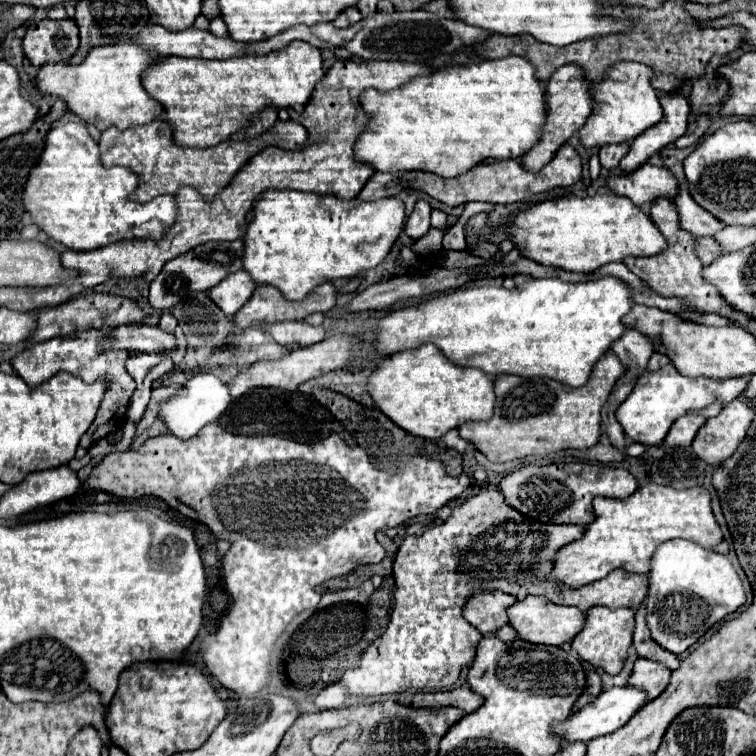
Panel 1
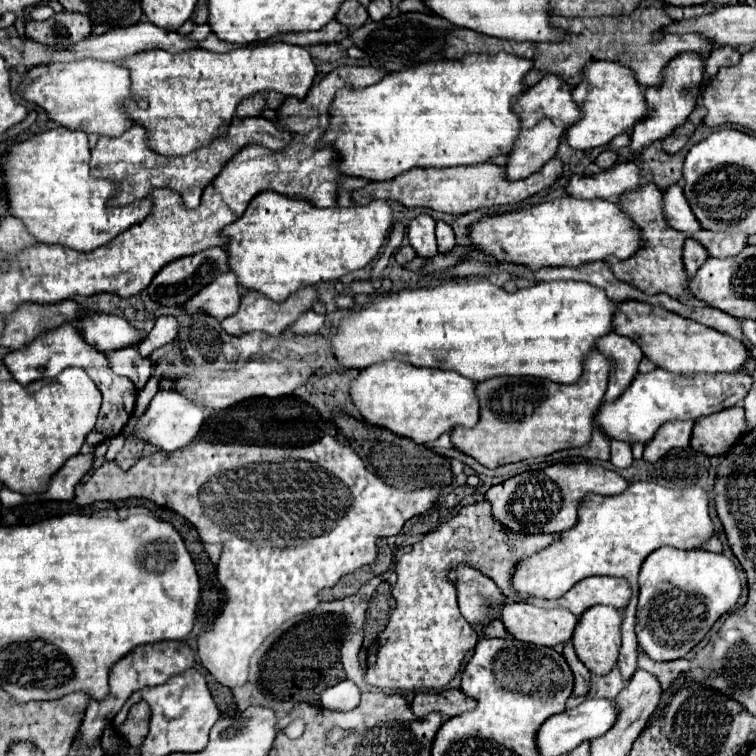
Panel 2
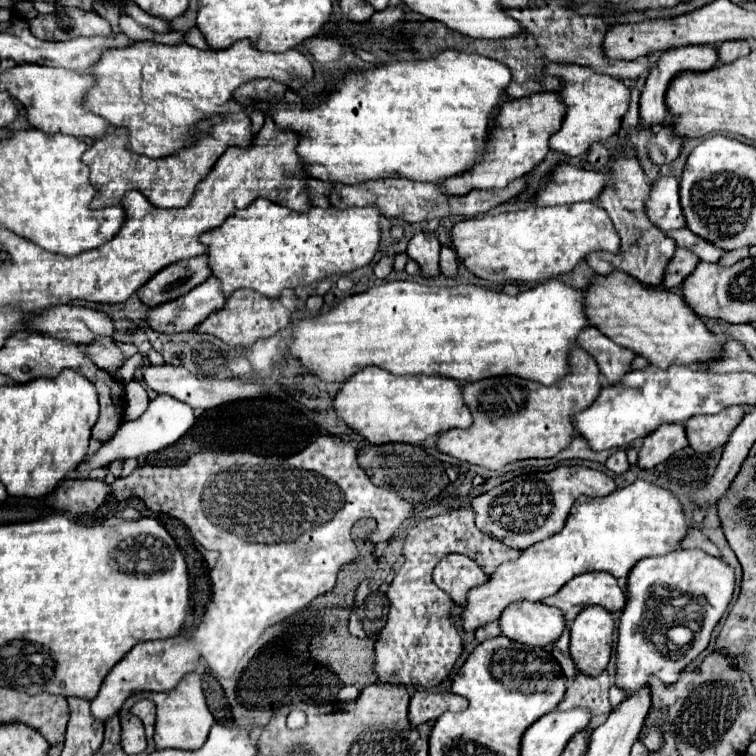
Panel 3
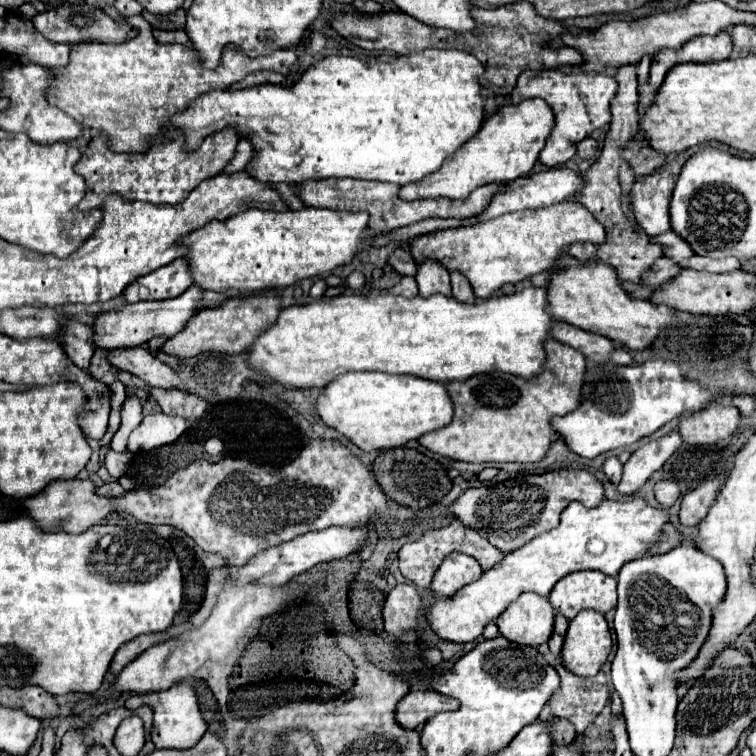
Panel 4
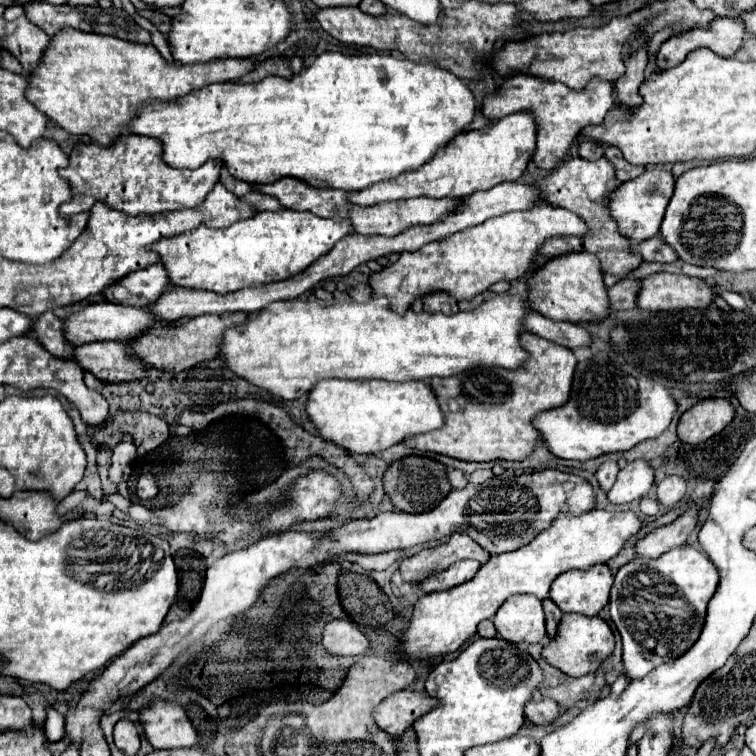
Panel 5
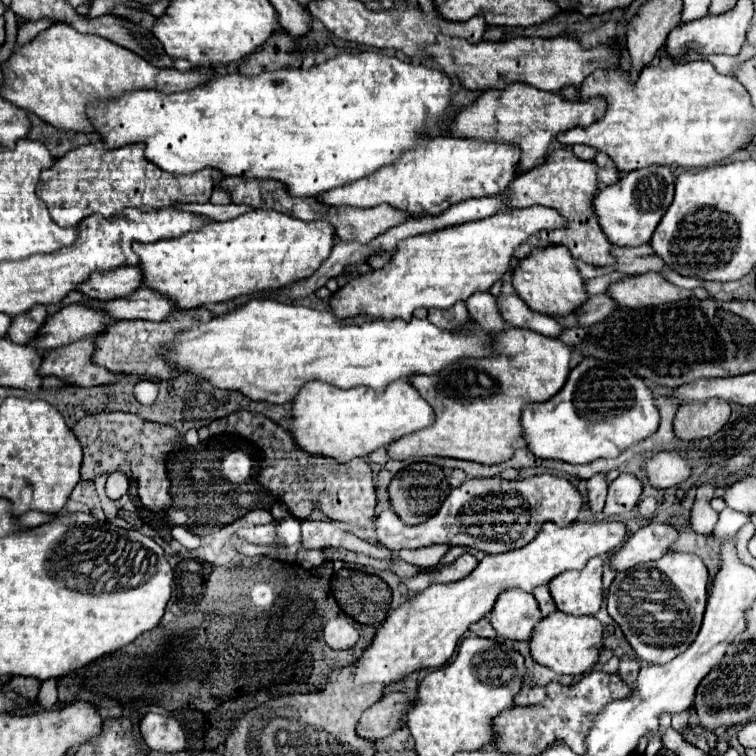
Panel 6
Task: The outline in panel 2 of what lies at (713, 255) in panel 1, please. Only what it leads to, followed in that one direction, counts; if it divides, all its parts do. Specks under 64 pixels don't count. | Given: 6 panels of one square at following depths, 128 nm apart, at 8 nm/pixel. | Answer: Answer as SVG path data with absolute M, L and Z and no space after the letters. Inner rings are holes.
M688 238L684 242L684 252L682 252L682 260L684 260L684 268L688 278L694 278L696 270L706 262L708 254L704 252L704 248L700 248L700 244L696 244L696 240Z

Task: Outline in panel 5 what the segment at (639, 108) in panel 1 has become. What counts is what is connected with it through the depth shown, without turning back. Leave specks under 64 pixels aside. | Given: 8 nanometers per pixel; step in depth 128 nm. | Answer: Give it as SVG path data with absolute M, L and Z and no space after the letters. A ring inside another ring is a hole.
M516 74L504 80L504 84L482 102L482 114L492 122L516 114L516 112L532 112L536 122L536 150L532 154L532 162L542 170L554 170L560 164L570 144L576 140L580 130L590 124L600 124L608 110L614 108L614 92L612 84L594 78L582 92L574 92L560 82L548 82L542 78L532 78L528 74Z

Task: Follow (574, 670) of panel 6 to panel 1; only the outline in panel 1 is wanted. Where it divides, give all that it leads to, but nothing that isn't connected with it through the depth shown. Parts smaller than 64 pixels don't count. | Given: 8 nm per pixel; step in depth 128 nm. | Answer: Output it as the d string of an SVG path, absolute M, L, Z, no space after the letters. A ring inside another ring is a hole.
M596 606L586 612L584 628L572 640L572 650L580 656L580 660L592 664L594 668L602 668L606 674L618 674L626 662L628 648L632 644L634 634L634 612L630 608L604 608Z

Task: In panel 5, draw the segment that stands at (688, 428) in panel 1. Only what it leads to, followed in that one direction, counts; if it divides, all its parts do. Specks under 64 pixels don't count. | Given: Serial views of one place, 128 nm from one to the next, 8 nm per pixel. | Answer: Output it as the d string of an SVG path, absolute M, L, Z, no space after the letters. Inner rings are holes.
M644 460L630 462L624 470L618 472L618 478L608 492L608 502L612 504L628 504L632 500L640 500L648 494L654 484L654 468Z

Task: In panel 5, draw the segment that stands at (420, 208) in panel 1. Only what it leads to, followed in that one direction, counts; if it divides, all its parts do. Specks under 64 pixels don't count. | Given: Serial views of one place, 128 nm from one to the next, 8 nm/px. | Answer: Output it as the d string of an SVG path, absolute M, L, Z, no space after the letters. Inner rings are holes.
M428 294L424 296L424 310L430 314L436 312L444 312L444 314L456 314L458 312L458 304L452 296L448 294Z

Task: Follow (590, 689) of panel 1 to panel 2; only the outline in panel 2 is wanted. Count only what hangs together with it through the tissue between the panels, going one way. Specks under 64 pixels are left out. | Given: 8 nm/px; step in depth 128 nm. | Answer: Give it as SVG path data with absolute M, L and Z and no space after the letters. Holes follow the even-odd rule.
M566 642L564 644L564 650L562 650L562 656L566 658L572 674L574 674L574 696L584 696L588 690L590 690L590 672L588 668L578 660L574 648L572 648L572 642Z

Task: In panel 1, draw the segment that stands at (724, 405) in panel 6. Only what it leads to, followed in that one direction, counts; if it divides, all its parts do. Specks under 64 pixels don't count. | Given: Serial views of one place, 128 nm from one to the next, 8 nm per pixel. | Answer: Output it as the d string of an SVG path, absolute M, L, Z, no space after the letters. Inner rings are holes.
M734 400L722 408L716 418L708 418L698 430L692 450L708 464L722 464L740 446L748 426L754 420L754 408L744 400Z

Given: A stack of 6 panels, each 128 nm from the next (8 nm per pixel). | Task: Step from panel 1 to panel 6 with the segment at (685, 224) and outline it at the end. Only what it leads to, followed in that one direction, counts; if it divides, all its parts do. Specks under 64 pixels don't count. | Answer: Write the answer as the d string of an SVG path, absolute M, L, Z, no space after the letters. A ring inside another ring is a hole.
M646 166L642 170L634 170L622 174L620 180L612 186L604 186L596 192L592 200L592 208L596 210L596 218L604 236L614 246L640 246L648 244L660 218L672 204L674 196L674 174L666 166Z

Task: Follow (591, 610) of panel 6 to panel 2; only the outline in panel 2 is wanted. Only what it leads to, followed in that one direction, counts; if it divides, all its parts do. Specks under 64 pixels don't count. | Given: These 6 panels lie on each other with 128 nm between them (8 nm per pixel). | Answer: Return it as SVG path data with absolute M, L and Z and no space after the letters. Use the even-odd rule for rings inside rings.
M592 576L586 580L580 580L576 586L570 588L564 596L556 600L544 600L544 598L528 598L530 604L544 606L544 608L568 608L574 616L580 616L586 608L596 604L608 604L618 610L622 610L630 600L630 586L626 580L610 578L610 576Z

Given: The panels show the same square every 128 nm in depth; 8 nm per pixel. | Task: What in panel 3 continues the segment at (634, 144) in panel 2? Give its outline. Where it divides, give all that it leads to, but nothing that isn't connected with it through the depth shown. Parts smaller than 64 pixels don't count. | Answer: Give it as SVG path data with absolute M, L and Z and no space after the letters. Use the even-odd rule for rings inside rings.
M696 44L696 46L682 46L682 48L674 48L674 50L666 50L660 54L658 62L652 66L652 70L648 72L646 84L642 88L642 96L640 96L640 118L642 118L642 126L652 126L652 124L664 124L668 120L668 110L664 104L664 94L668 90L670 80L682 72L682 70L710 70L714 64L718 62L718 48L710 46L710 44Z

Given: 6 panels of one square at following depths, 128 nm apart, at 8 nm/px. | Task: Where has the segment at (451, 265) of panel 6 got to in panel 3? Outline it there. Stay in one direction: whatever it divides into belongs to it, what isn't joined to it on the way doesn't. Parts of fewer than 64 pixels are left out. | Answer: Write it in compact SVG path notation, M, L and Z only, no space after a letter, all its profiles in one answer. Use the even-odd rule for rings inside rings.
M574 202L564 206L532 206L518 212L468 218L452 226L452 246L462 264L492 286L504 282L538 282L570 272L586 254L596 250L618 252L620 238L604 208L596 202Z

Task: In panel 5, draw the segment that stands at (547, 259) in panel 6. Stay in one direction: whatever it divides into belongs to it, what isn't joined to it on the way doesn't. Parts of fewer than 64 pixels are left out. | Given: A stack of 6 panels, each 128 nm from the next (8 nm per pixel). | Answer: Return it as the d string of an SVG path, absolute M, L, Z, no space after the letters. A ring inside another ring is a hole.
M568 252L564 256L550 258L544 266L540 266L530 276L528 302L534 312L562 322L598 322L610 314L600 262L588 252Z

